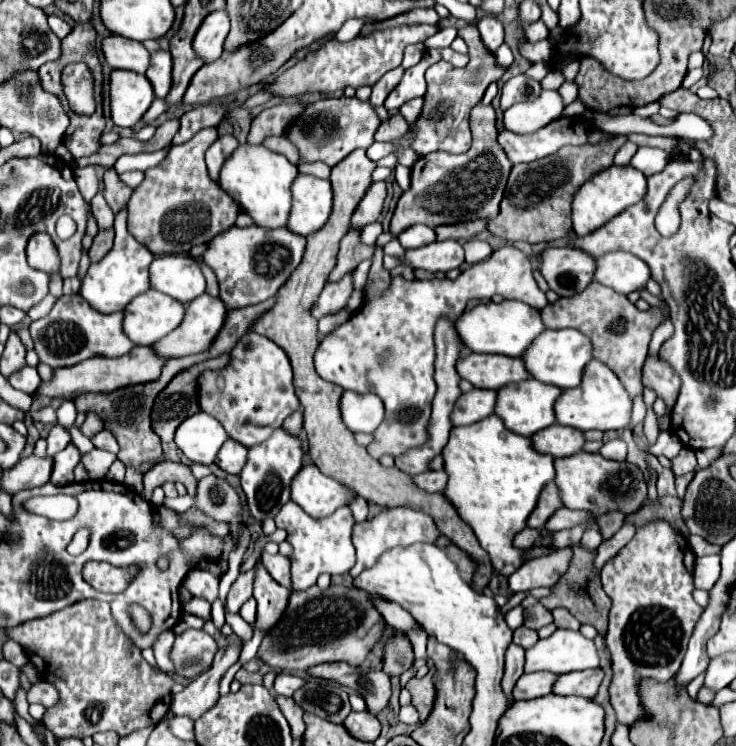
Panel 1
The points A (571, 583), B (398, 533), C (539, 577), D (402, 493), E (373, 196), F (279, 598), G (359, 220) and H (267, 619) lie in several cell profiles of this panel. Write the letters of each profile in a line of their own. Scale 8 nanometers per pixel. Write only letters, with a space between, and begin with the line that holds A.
A
B
C
D
E G
F H

